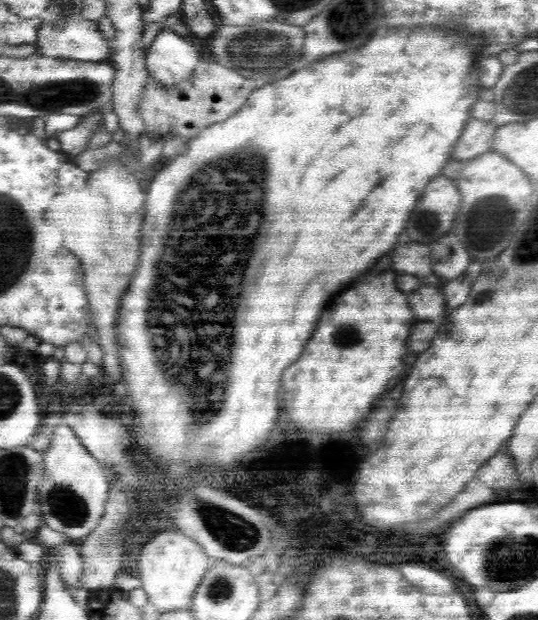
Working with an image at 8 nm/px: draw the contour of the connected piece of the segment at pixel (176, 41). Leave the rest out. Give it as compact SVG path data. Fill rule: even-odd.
M166 28L158 31L145 56L149 76L154 82L165 86L165 88L176 88L176 84L180 84L188 76L192 76L196 64L200 61L200 54L196 47L192 45L189 37L182 37Z

